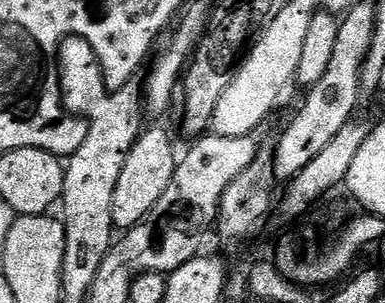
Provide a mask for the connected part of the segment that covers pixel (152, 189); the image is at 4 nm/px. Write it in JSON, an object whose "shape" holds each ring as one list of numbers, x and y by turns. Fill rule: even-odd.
{"shape":[[160,125,152,126,141,134,134,149,130,149,130,157,126,157,122,177,118,177,118,189,114,189,113,228,131,229,137,227,139,223,143,223,150,213,150,209,154,209,154,205,158,205,158,197,162,197,162,193,166,193,166,185,170,185,176,172,178,151,176,155,175,149,172,148,171,137,160,128]]}

